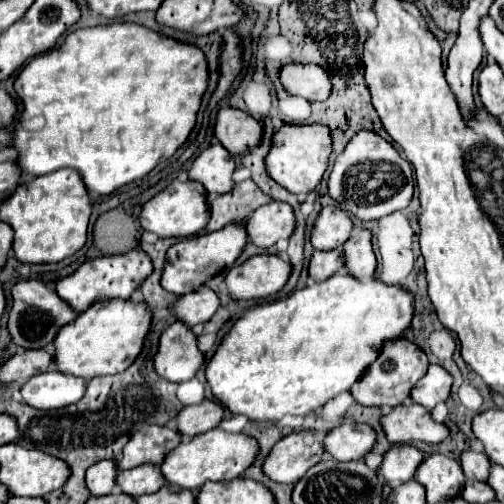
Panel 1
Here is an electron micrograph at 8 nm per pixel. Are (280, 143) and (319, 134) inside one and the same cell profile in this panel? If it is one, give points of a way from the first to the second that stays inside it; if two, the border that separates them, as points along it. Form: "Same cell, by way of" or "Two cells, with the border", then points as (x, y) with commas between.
Same cell, by way of (280, 138)

